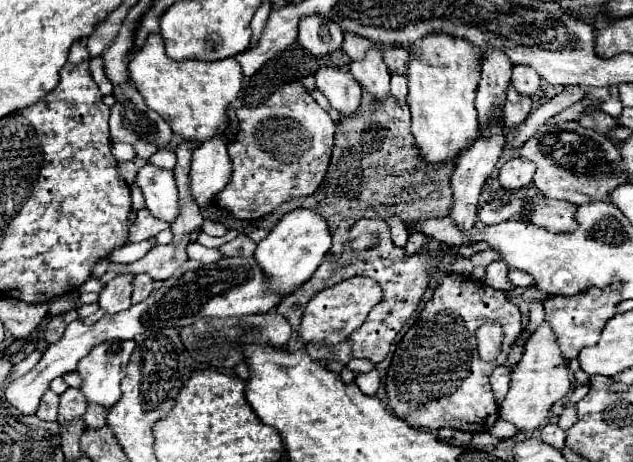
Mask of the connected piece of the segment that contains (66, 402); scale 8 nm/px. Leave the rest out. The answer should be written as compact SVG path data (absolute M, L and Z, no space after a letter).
M67 389L63 395L61 395L61 405L59 405L59 423L71 423L79 417L83 417L87 409L87 403L85 403L85 397L81 395L81 391L77 389Z

